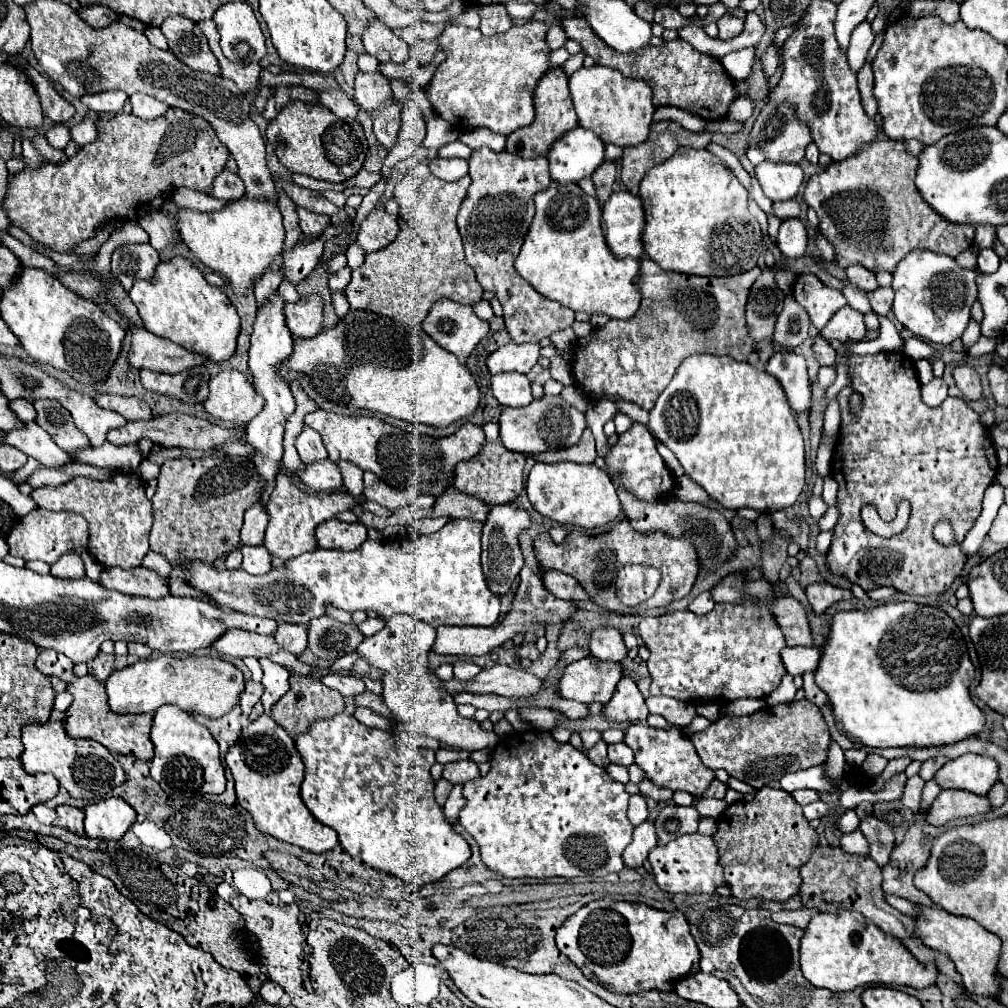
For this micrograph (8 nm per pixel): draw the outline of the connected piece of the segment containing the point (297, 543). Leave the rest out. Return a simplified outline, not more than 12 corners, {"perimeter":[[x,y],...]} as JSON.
{"perimeter":[[287,476],[265,506],[265,546],[281,560],[315,550],[317,524],[351,510],[349,494],[303,494]]}

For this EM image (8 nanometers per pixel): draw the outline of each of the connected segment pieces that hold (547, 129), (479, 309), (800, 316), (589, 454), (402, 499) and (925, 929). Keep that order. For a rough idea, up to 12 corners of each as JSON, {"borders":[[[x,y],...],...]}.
{"borders":[[[553,68],[535,90],[535,122],[507,136],[505,150],[545,156],[577,128],[567,76]],[[487,300],[477,302],[473,310],[479,318],[485,321],[494,316]],[[793,296],[775,324],[773,340],[795,348],[809,338],[811,320]],[[587,428],[569,450],[535,454],[539,462],[595,462],[595,440]],[[363,474],[363,496],[387,508],[415,502],[419,490],[397,490]],[[919,906],[915,932],[961,974],[997,998],[999,936],[971,918]]]}

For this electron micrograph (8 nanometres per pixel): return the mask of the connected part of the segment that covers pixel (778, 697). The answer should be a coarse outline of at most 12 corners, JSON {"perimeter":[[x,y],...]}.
{"perimeter":[[789,674],[781,686],[767,698],[767,704],[791,702],[795,698],[795,684]]}

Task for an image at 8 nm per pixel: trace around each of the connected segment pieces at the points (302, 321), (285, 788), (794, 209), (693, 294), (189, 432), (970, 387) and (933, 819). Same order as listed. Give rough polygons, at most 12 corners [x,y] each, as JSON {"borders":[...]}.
{"borders":[[[319,296],[285,304],[293,338],[313,338],[321,330]],[[267,658],[265,710],[225,762],[255,826],[303,850],[339,844],[303,804],[301,756],[271,718],[289,672]],[[795,198],[773,202],[777,218],[797,218],[801,208]],[[645,258],[631,320],[573,348],[577,388],[651,410],[687,356],[753,350],[759,274]],[[167,414],[107,434],[115,446],[151,438],[165,448],[213,452],[241,432]],[[953,366],[957,388],[967,400],[981,398],[981,380],[973,366]],[[943,790],[931,804],[927,822],[983,814],[993,808],[987,796]]]}

